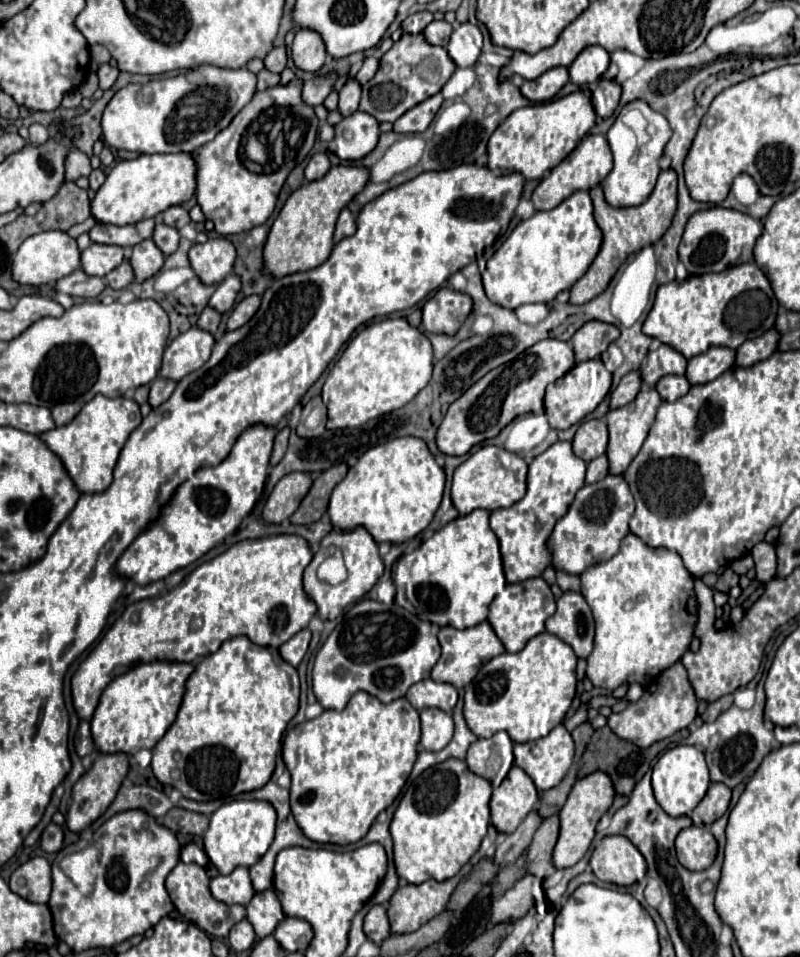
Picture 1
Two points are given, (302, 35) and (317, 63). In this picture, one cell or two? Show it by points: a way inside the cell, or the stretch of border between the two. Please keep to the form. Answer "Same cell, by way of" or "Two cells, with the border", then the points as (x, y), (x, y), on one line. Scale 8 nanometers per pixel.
Same cell, by way of (312, 49)

